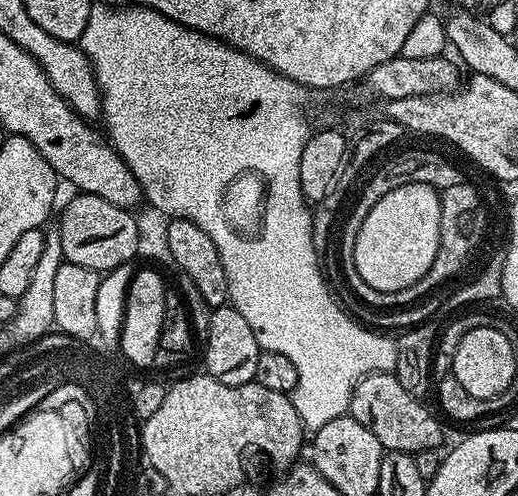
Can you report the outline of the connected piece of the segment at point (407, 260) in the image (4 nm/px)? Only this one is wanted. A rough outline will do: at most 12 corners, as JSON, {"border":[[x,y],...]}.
{"border":[[401,185],[355,243],[365,285],[409,289],[433,265],[441,195]]}

